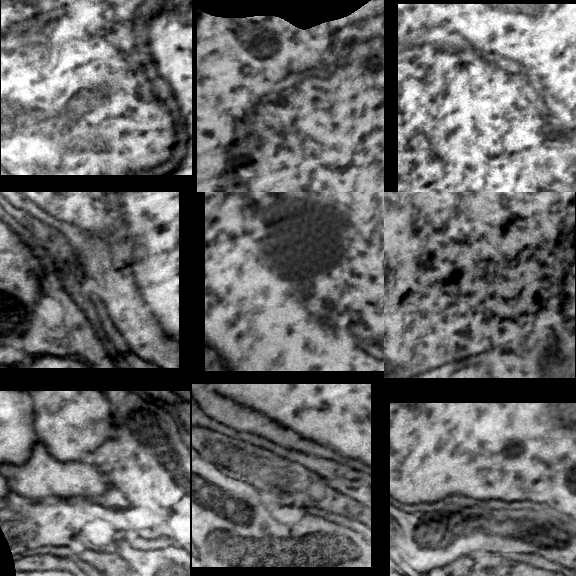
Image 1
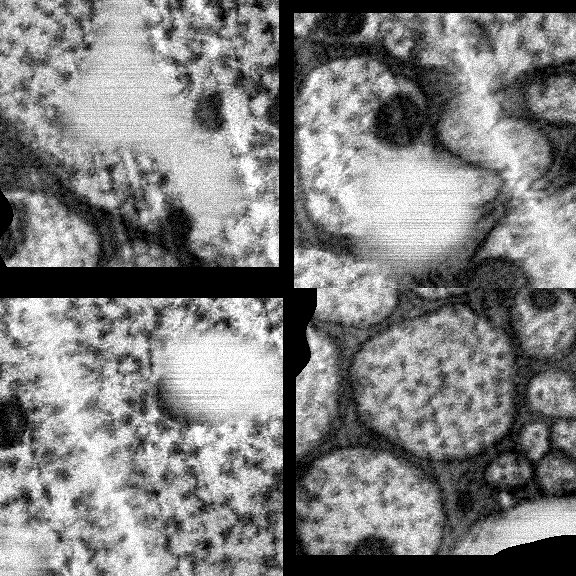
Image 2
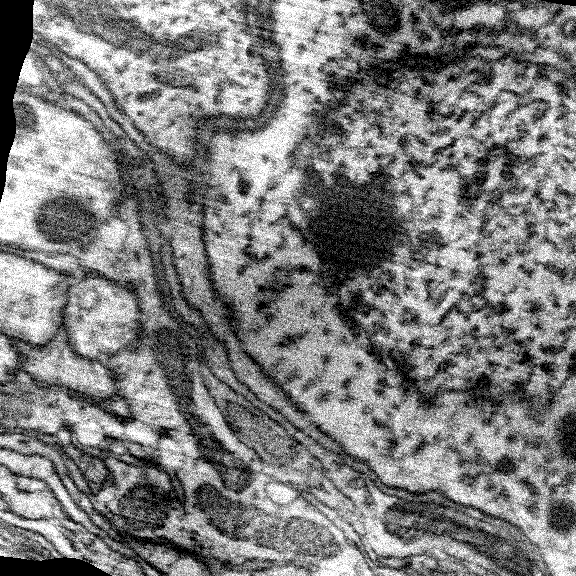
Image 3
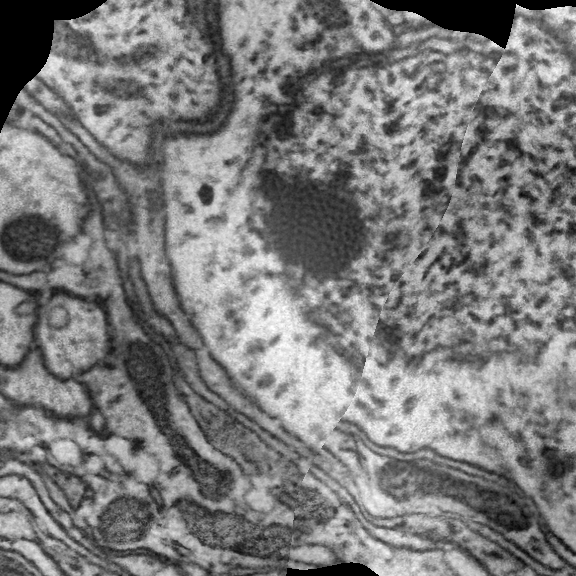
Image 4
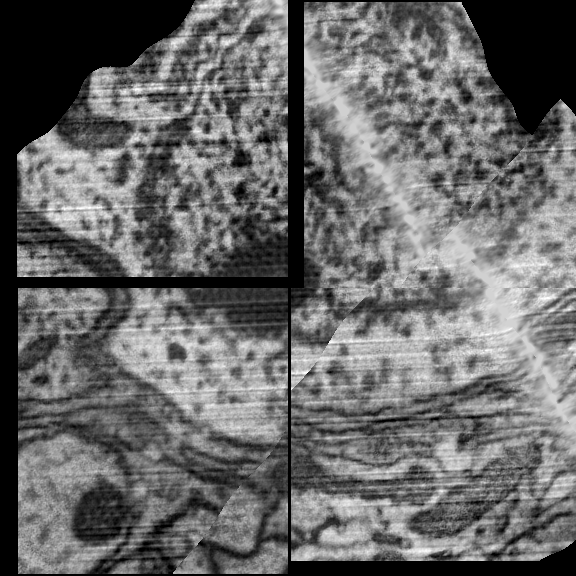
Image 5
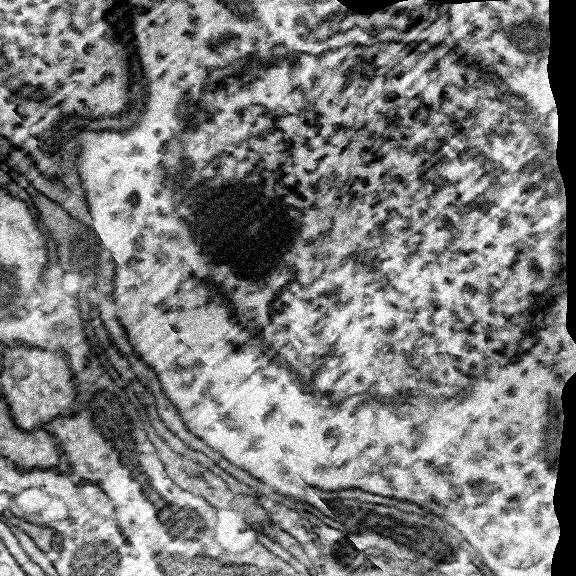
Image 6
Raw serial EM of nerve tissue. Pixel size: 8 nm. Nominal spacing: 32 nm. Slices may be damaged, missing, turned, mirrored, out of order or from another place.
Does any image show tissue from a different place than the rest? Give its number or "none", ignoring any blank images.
2

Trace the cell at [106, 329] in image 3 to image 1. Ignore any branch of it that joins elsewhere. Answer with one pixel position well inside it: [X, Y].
[84, 424]

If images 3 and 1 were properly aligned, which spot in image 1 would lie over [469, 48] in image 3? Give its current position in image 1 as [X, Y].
[350, 43]

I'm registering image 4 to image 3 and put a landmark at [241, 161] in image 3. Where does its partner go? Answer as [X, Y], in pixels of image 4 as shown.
[201, 170]

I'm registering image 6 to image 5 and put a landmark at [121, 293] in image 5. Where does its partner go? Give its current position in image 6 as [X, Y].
[139, 120]

